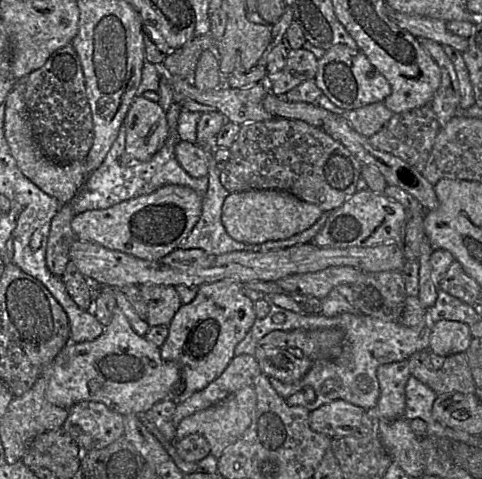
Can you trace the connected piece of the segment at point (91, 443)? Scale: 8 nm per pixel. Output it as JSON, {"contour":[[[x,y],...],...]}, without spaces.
{"contour":[[[82,401],[69,408],[68,413],[62,428],[77,442],[83,453],[104,448],[123,437],[125,432],[125,416],[103,403]]]}

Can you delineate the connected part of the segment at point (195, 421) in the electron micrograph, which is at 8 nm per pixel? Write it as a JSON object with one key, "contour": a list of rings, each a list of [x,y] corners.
{"contour":[[[246,386],[230,394],[217,404],[186,417],[177,424],[176,442],[190,434],[203,435],[211,446],[211,453],[219,458],[223,451],[235,443],[251,424],[257,405],[257,395],[253,386]]]}

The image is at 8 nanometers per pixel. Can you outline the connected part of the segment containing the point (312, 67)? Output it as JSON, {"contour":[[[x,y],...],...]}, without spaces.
{"contour":[[[304,48],[289,50],[284,69],[274,78],[270,78],[268,89],[278,97],[305,81],[314,79],[317,73],[318,59]]]}

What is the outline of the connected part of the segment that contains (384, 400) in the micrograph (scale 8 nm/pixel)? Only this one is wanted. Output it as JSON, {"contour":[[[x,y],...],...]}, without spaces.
{"contour":[[[408,360],[381,365],[377,376],[380,385],[377,404],[380,419],[402,418],[406,408],[406,385],[411,377]]]}

